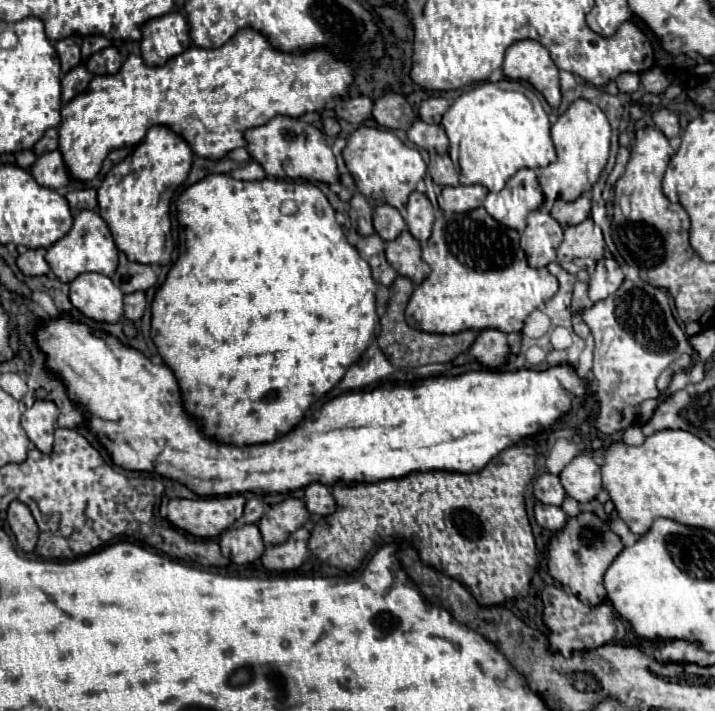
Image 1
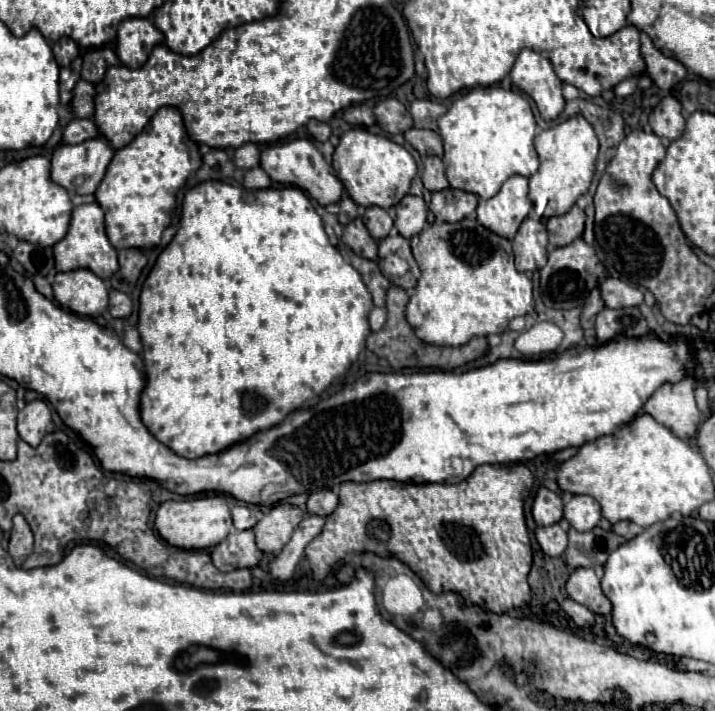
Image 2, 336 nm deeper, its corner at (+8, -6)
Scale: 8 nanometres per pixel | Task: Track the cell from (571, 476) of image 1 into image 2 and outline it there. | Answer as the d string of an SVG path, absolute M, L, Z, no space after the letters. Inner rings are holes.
M573 496L565 506L563 506L565 518L569 520L569 524L579 530L579 532L587 532L591 528L595 528L601 520L601 508L597 504L595 498L591 496Z

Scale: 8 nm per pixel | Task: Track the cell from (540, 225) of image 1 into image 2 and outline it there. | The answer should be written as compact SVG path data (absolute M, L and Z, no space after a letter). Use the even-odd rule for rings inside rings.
M523 220L519 232L513 238L513 254L519 272L543 268L543 264L547 262L547 230L541 220Z

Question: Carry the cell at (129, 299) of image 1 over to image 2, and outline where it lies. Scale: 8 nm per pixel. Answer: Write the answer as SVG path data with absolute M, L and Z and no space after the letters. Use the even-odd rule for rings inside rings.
M111 290L109 294L109 312L113 314L113 318L129 318L133 306L131 306L131 298L123 292Z

